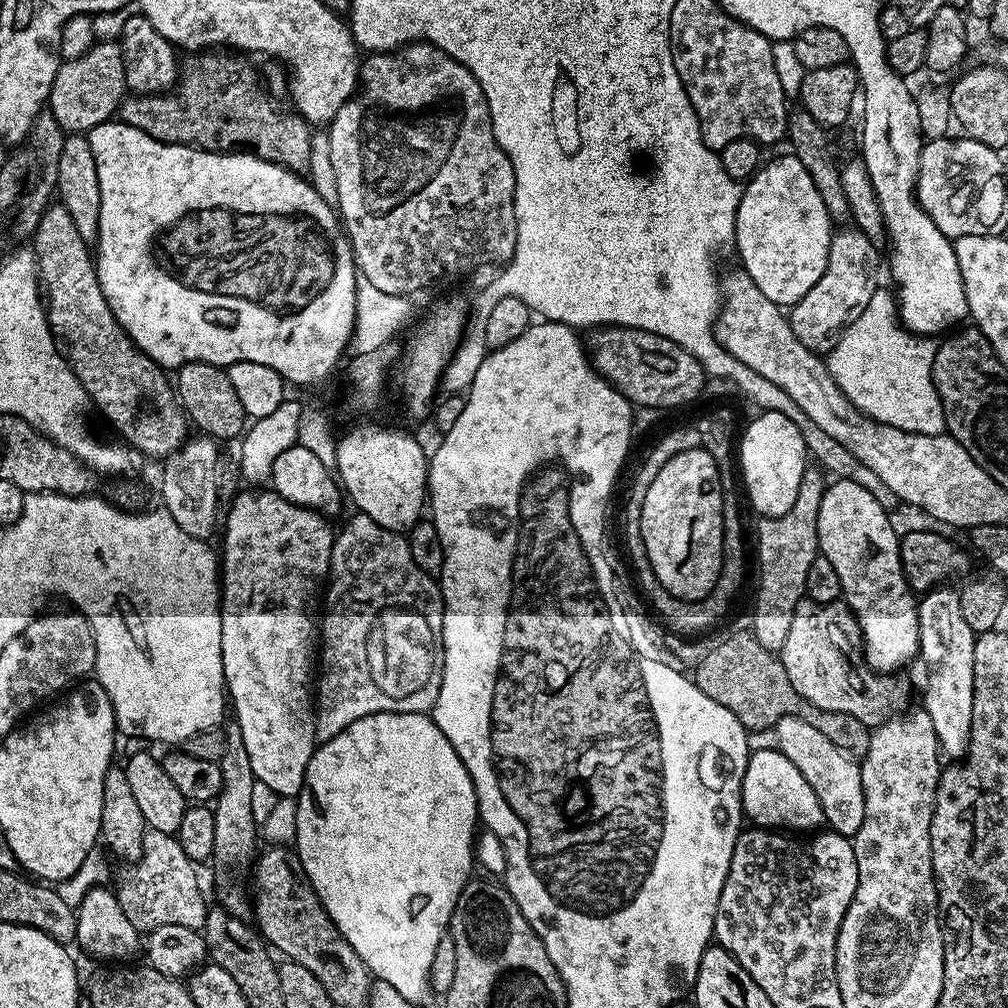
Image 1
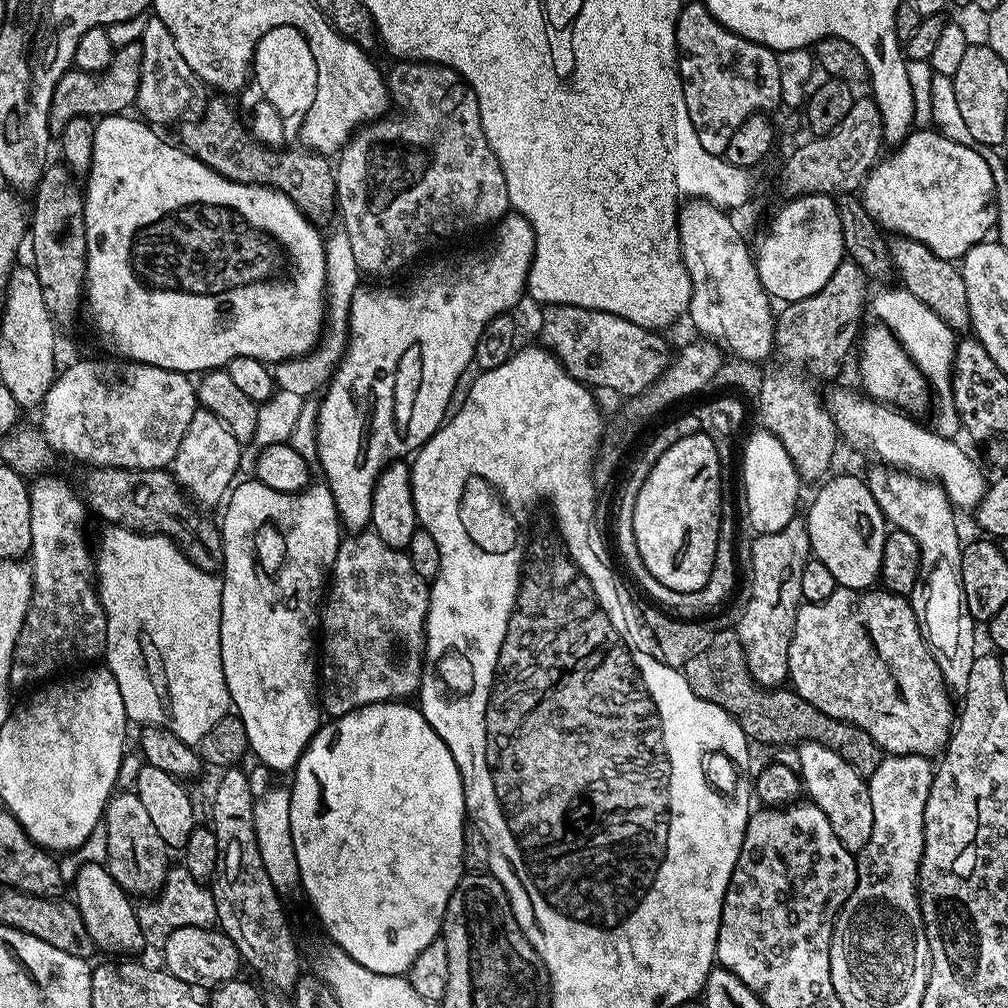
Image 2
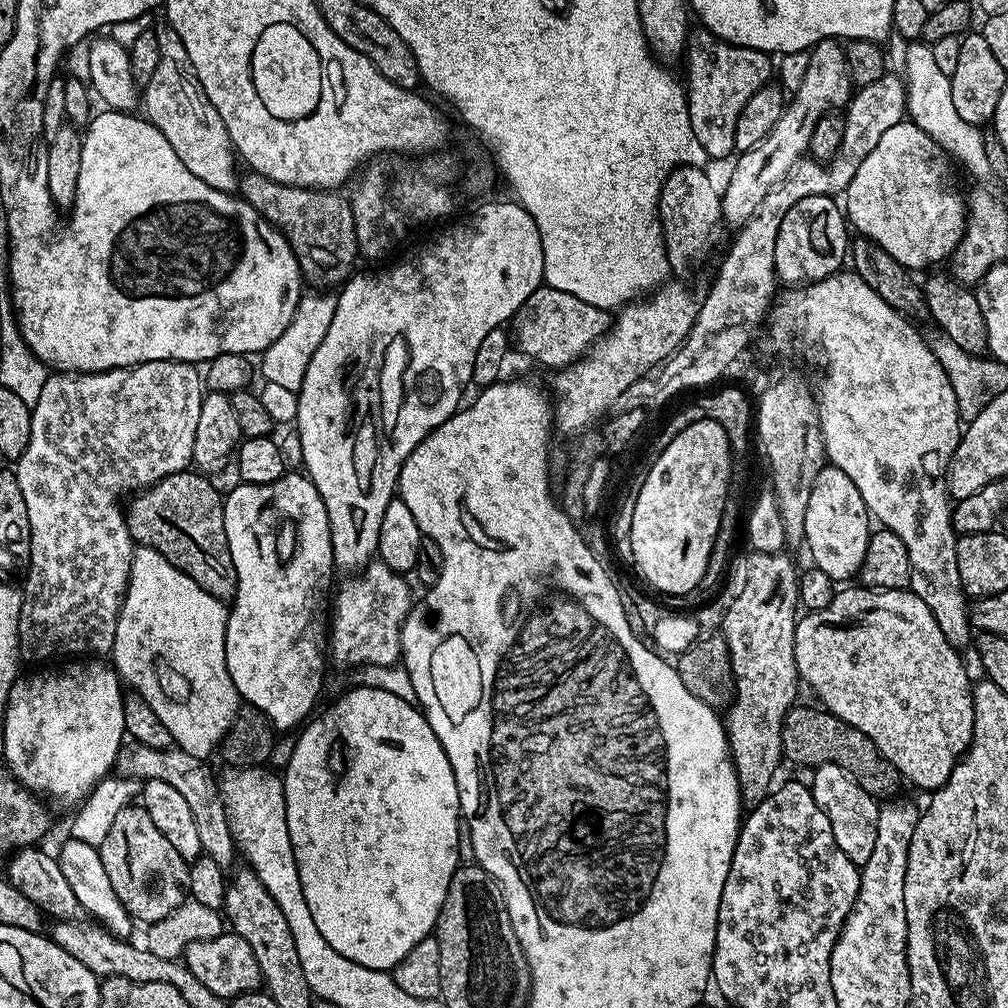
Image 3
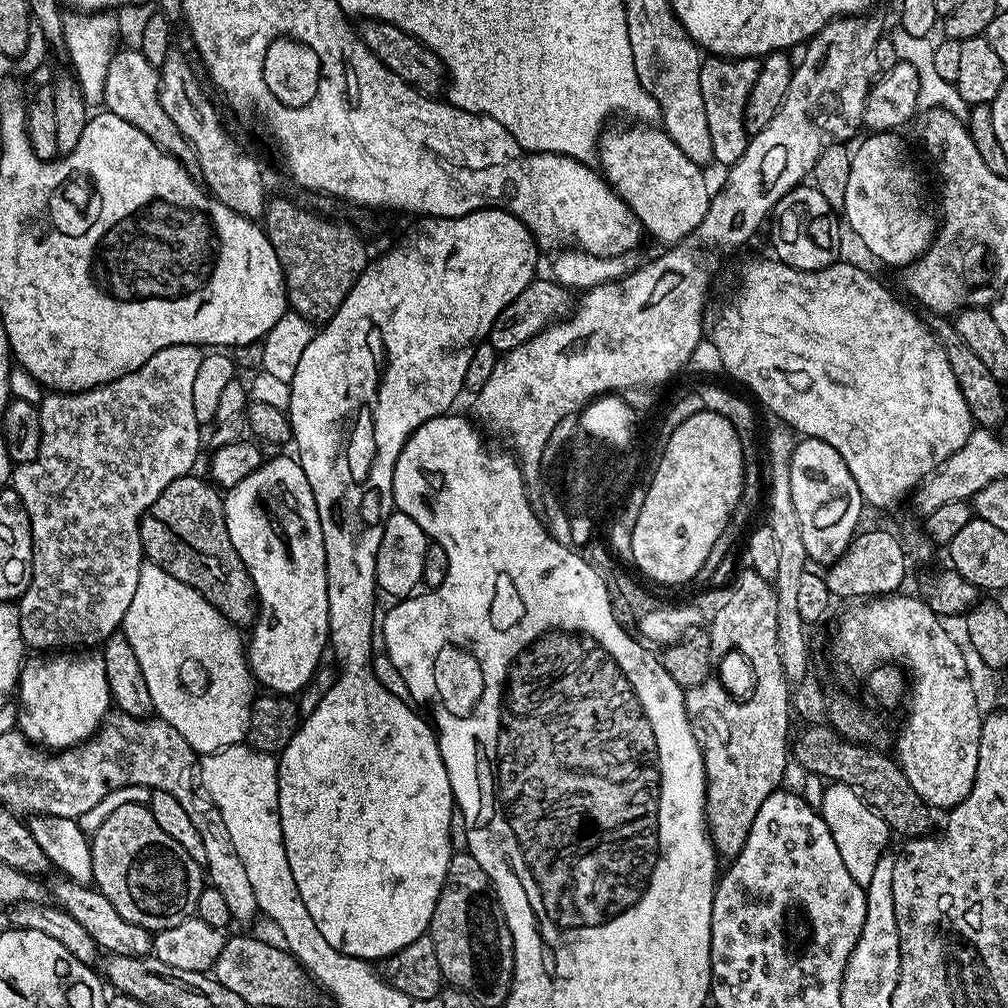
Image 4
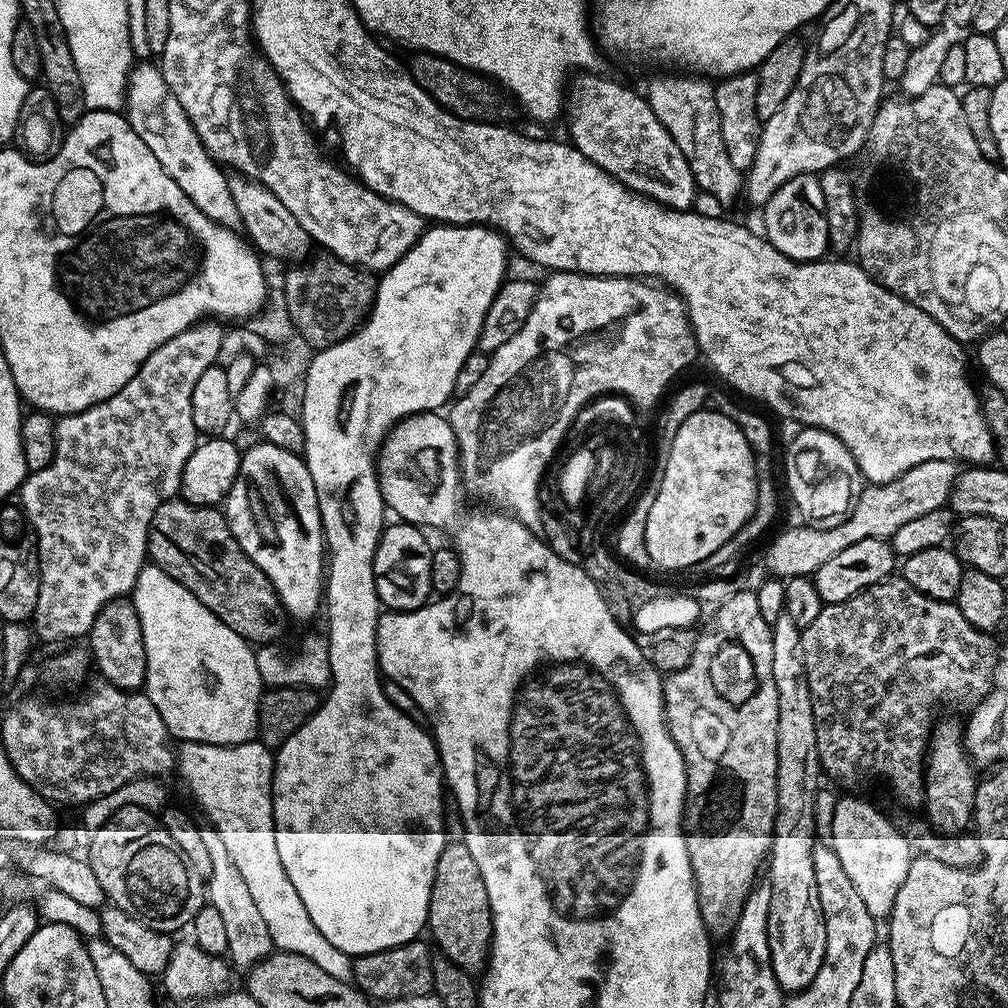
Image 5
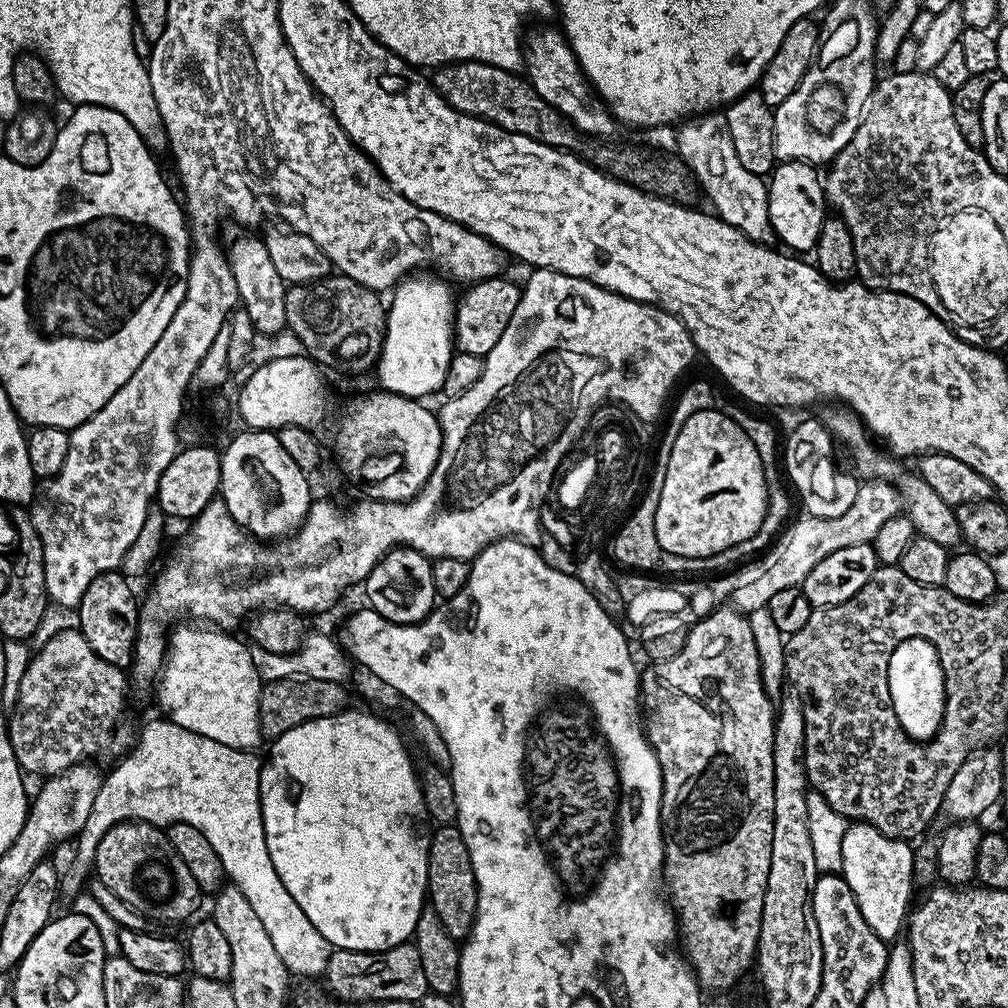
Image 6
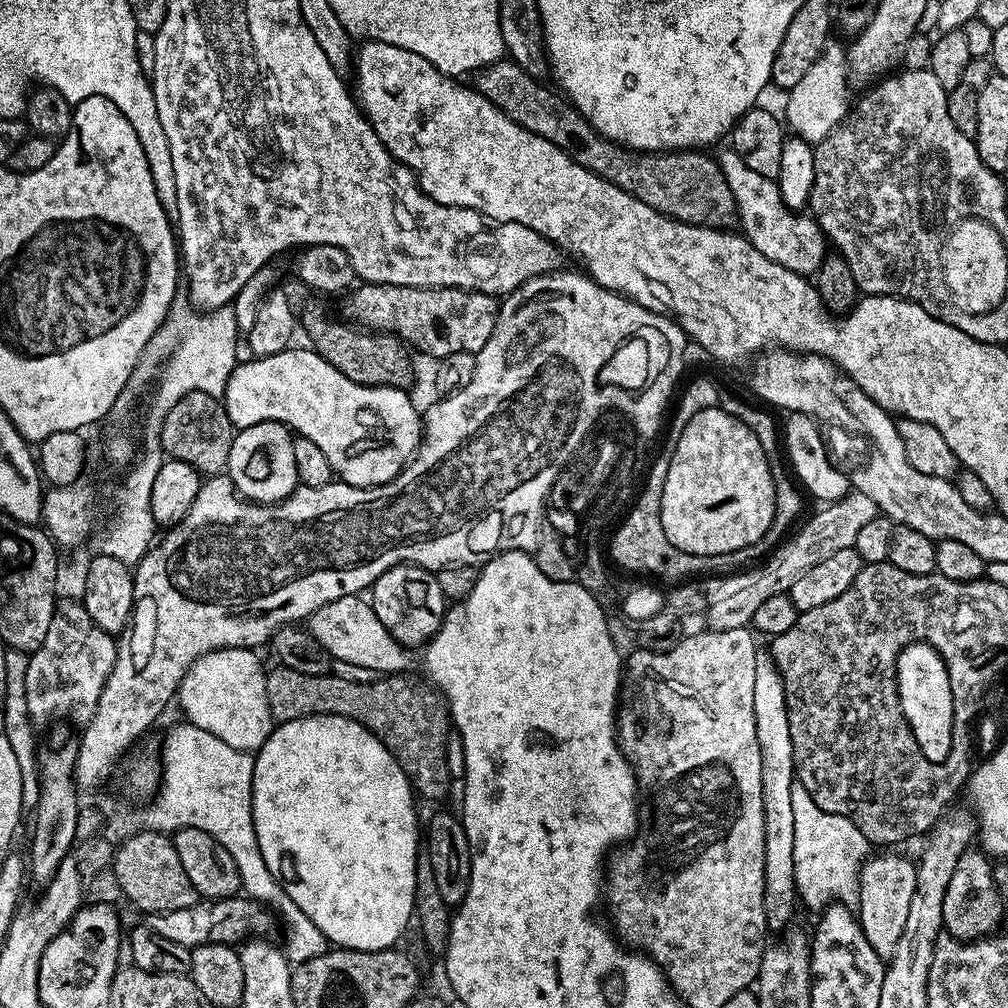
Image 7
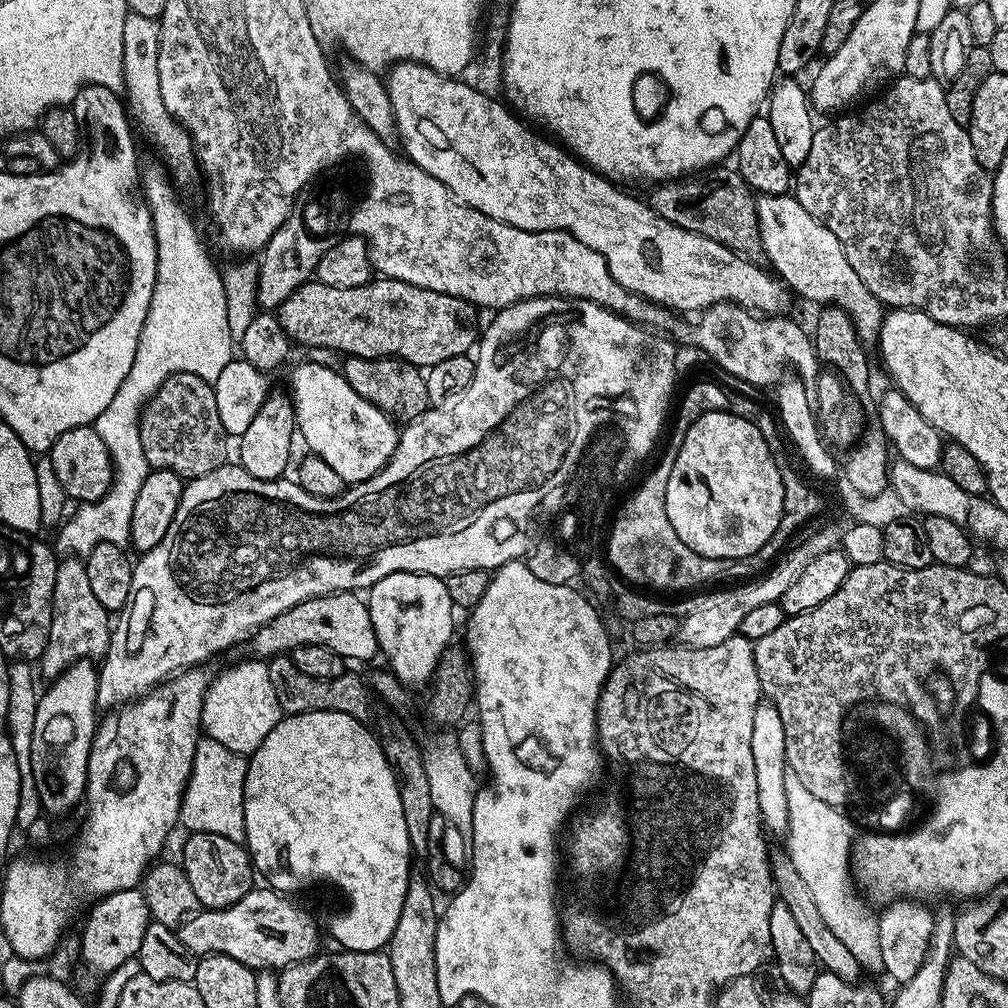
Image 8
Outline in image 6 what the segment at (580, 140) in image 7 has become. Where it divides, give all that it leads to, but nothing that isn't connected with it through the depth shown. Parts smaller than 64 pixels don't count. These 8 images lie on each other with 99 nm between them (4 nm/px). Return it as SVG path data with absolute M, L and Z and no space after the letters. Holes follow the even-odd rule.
M456 60L453 64L445 64L433 71L430 83L436 93L454 110L476 116L480 120L488 120L505 128L507 132L517 132L526 138L541 140L565 152L575 152L581 160L587 160L595 168L613 176L615 180L623 180L625 184L633 184L653 196L661 196L663 200L674 200L677 204L691 205L698 194L698 184L687 165L679 158L673 160L656 160L652 152L639 152L636 148L619 148L616 142L605 142L600 138L585 138L571 124L562 122L560 111L546 98L542 98L534 90L534 86L519 71L511 72L481 60Z

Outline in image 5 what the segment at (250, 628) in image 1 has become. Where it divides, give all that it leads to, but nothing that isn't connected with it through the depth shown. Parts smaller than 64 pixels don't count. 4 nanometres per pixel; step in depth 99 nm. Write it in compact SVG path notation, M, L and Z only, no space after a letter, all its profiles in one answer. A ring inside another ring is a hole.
M257 442L253 448L247 449L245 447L240 457L240 469L236 475L236 481L234 482L232 489L228 492L228 499L224 501L222 511L227 517L229 530L237 540L238 546L240 546L242 551L257 564L258 568L262 570L263 574L268 576L270 582L273 584L273 588L276 591L278 599L280 599L281 606L284 608L285 613L287 613L291 619L293 616L296 620L308 620L316 611L321 611L324 585L326 583L326 545L324 542L324 527L320 521L320 507L318 506L318 498L316 497L316 491L314 490L314 482L310 478L310 470L305 466L303 459L301 459L297 453L287 452L273 444Z

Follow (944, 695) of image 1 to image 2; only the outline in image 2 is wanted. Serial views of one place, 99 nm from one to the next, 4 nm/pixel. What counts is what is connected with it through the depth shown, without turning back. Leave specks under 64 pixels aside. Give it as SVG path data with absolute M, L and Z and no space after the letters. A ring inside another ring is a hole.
M875 466L866 475L866 483L874 502L882 510L885 521L893 529L910 534L914 542L920 547L920 579L910 597L912 609L916 612L916 619L920 622L920 629L928 649L932 651L934 662L938 662L938 670L942 670L942 678L953 693L963 694L966 682L970 679L970 666L974 666L978 655L976 649L977 621L972 619L970 610L964 601L962 590L962 539L956 529L957 509L950 502L939 484L925 480L923 476L914 476L911 472L901 472L898 468Z

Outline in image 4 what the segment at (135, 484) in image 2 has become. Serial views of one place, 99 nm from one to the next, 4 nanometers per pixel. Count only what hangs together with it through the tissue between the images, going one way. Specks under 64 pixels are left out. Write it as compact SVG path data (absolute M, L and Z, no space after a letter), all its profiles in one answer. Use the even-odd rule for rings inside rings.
M189 474L166 486L158 502L140 519L140 545L151 563L178 582L198 590L232 624L246 628L258 615L256 587L230 539L223 495L213 483L205 480Z

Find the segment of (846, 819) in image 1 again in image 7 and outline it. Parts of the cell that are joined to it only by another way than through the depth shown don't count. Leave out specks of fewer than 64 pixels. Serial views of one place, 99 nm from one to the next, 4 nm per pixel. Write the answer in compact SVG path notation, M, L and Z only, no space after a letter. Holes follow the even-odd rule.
M876 856L864 861L860 870L860 895L864 897L858 905L858 919L862 930L866 934L866 942L874 946L874 950L882 958L891 958L898 947L898 940L902 938L902 928L906 926L906 916L910 914L907 897L914 894L916 881L916 865L904 856Z

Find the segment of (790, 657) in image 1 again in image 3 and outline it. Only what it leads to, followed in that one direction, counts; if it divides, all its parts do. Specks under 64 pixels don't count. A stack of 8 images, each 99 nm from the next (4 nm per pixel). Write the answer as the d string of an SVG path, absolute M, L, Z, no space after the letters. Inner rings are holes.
M852 586L841 587L844 589L841 592L839 589L833 595L831 602L822 610L808 612L797 619L796 633L794 634L794 662L796 663L797 677L803 683L805 680L812 687L813 694L821 700L817 701L827 711L833 712L838 718L842 718L842 722L862 730L862 734L866 734L866 738L870 738L874 742L874 746L878 746L881 754L900 771L901 777L907 783L909 780L914 787L928 788L927 790L940 788L948 781L954 766L958 763L960 757L964 755L972 741L972 735L974 734L973 681L971 679L968 681L968 672L964 669L959 654L956 653L959 652L957 647L952 645L946 636L942 634L934 614L930 614L930 606L926 606L926 602L922 602L922 598L918 598L910 590L902 588L877 590L863 586L848 587Z

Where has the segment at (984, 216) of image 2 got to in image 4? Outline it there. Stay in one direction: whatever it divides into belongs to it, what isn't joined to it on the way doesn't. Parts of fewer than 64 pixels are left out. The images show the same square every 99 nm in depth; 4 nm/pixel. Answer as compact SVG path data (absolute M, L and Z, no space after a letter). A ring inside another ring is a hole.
M892 130L873 131L854 148L842 215L870 255L886 264L907 266L931 246L938 220L924 205L924 184L908 161L904 140L898 135Z

